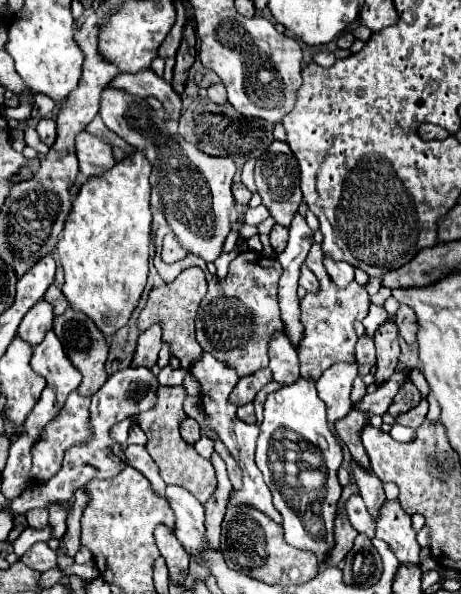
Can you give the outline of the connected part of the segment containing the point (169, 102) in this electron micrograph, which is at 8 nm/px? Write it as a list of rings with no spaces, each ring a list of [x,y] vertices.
[[[142,69],[138,73],[118,73],[116,81],[110,87],[120,87],[126,89],[132,95],[138,97],[148,97],[154,95],[164,103],[166,109],[166,119],[168,121],[178,121],[180,117],[180,95],[172,89],[170,83],[166,83],[162,77],[158,77],[152,69]]]

